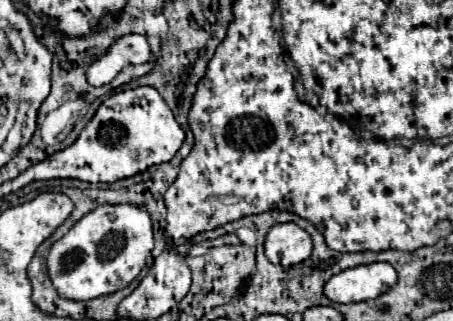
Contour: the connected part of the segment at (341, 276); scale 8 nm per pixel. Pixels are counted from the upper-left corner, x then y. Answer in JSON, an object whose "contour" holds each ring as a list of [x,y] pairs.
{"contour":[[[368,263],[332,275],[324,285],[324,295],[334,303],[360,303],[386,293],[398,275],[390,263]]]}

